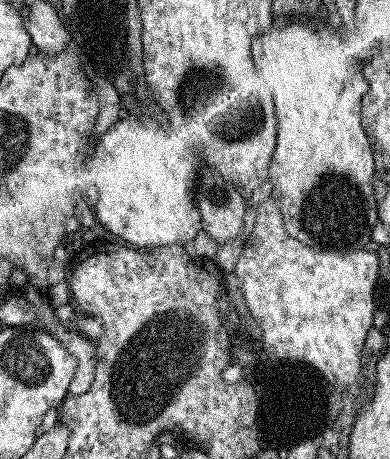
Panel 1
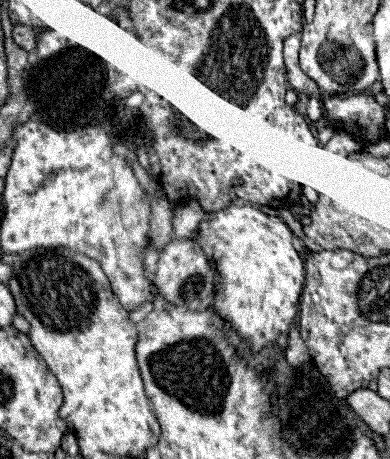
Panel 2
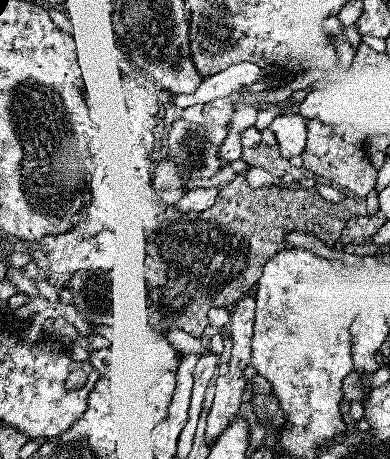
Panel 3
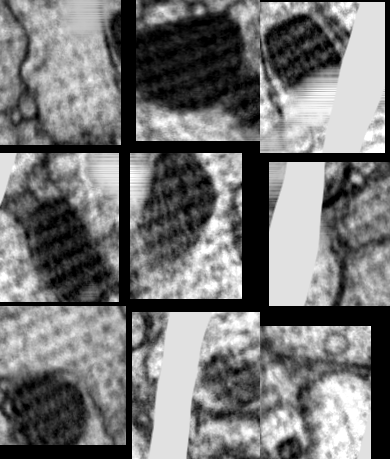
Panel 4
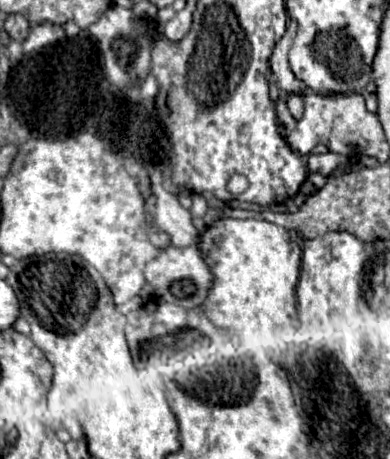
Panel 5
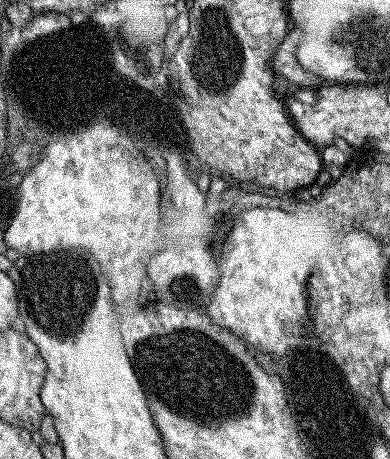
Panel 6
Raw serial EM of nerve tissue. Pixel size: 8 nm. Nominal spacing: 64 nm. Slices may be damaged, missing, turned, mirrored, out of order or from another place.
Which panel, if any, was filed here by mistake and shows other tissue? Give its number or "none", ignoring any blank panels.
3

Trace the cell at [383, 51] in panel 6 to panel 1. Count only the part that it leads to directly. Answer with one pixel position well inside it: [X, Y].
[14, 394]

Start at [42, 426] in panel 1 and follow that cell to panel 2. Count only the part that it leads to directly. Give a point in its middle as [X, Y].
[310, 5]

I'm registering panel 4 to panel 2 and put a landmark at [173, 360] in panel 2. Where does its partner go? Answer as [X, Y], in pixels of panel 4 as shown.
[289, 38]

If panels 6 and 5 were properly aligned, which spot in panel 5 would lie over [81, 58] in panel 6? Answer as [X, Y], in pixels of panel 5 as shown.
[74, 70]

